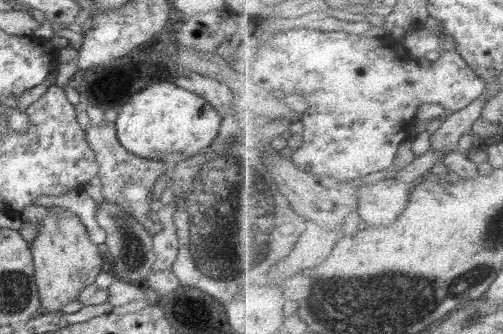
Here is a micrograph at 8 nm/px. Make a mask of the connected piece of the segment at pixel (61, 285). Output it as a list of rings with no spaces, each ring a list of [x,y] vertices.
[[[54,206],[50,207],[52,214],[48,215],[41,223],[38,229],[38,235],[33,241],[31,256],[33,257],[33,270],[35,282],[39,293],[41,303],[41,313],[52,313],[62,311],[62,307],[70,301],[74,301],[80,295],[85,287],[95,283],[96,276],[102,272],[102,255],[98,246],[90,242],[89,234],[80,218],[66,208]]]

